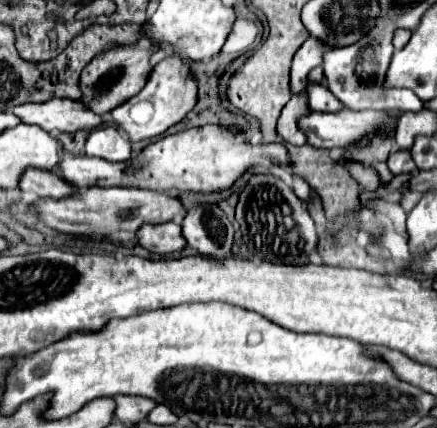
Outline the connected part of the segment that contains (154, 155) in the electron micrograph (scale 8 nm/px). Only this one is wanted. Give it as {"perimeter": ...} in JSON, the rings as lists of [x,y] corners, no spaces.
{"perimeter":[[[205,125],[197,129],[187,129],[175,135],[167,135],[157,143],[149,143],[137,157],[111,163],[99,157],[75,157],[75,155],[61,155],[57,173],[63,181],[71,183],[77,189],[87,187],[139,187],[139,189],[153,189],[153,191],[221,191],[231,187],[251,165],[257,157],[269,159],[287,159],[287,149],[281,143],[271,145],[249,145],[249,143],[233,143],[233,131],[223,131],[215,125]]]}

